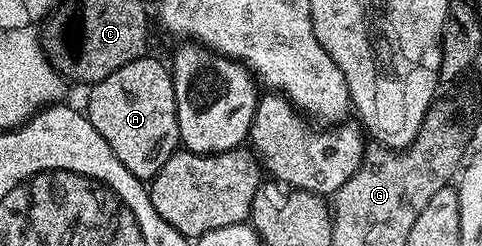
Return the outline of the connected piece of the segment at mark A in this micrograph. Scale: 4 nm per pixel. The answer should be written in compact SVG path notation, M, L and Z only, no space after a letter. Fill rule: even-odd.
M143 55L132 63L124 63L124 67L112 71L108 79L100 79L89 86L90 98L84 106L92 127L100 131L100 139L108 143L116 159L143 183L156 176L180 145L171 70L150 56Z

